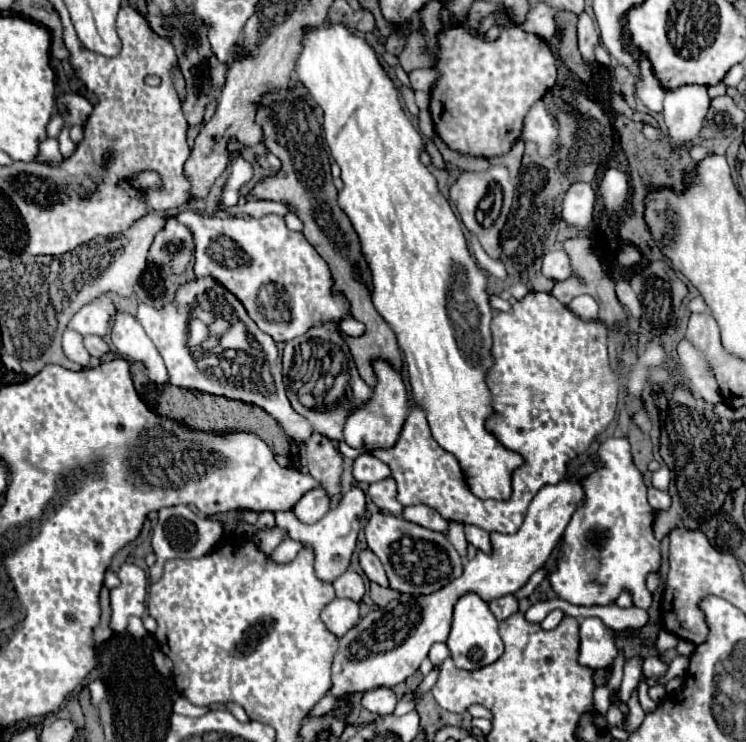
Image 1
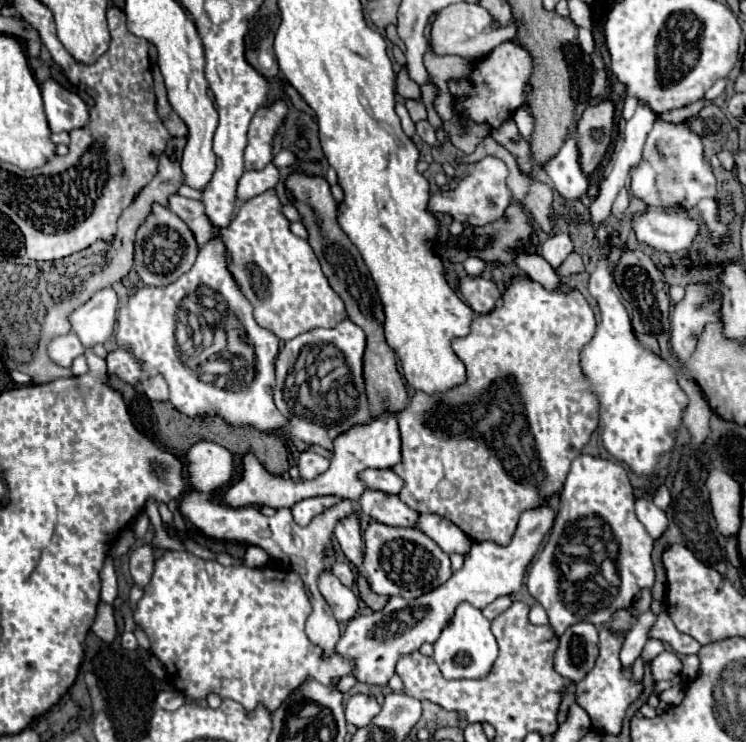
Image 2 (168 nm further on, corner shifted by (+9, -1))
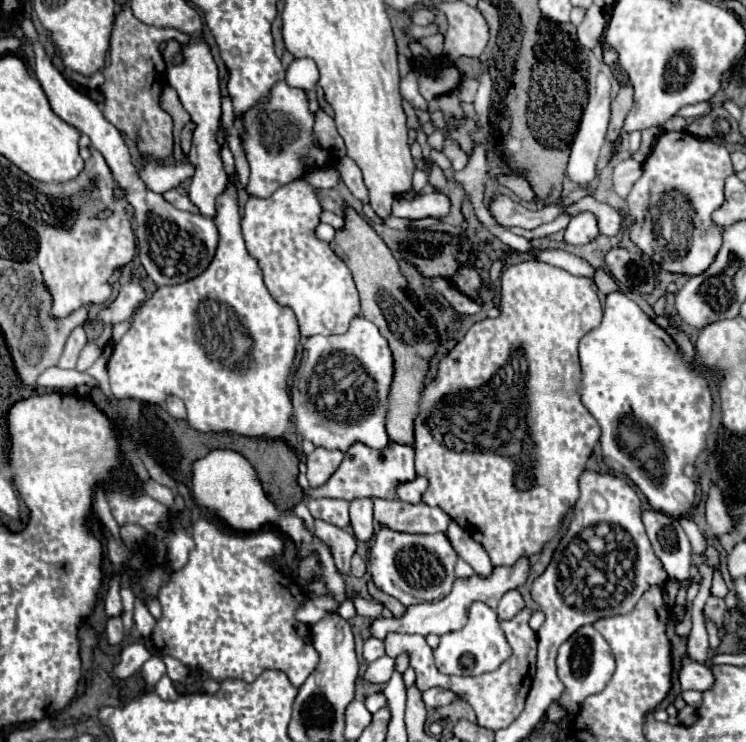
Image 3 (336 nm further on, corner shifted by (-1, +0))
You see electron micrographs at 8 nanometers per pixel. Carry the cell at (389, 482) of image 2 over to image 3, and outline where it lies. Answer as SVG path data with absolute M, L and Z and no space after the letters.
M416 476L412 482L400 482L400 486L396 486L396 496L406 502L420 502L420 496L426 490L426 486L428 486L428 480L422 476Z

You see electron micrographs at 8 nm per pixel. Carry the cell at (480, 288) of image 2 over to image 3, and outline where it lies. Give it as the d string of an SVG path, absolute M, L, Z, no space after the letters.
M472 266L460 268L458 274L452 278L452 282L454 282L454 286L456 286L462 294L466 294L466 296L470 296L470 298L478 298L478 296L480 296L480 290L484 288L482 276L480 276L478 270L472 268Z

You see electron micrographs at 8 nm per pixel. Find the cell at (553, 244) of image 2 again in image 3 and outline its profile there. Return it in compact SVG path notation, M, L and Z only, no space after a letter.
M584 212L584 214L578 214L570 220L568 228L564 230L564 242L566 244L588 244L598 234L600 232L598 232L594 216L590 212Z

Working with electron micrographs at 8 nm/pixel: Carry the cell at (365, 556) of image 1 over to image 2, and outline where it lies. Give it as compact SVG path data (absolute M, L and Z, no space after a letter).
M352 511L348 517L344 517L336 523L334 535L336 535L344 555L350 559L350 563L354 563L358 567L362 563L362 545L364 543L362 543L360 521L358 521L356 511Z

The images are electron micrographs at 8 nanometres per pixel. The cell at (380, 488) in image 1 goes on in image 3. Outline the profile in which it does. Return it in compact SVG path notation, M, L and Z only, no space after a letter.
M374 498L374 518L398 532L434 534L448 528L450 516L428 504L410 504L398 498Z

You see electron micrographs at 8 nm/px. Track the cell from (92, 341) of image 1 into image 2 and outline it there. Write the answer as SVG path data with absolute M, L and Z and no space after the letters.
M70 331L62 337L56 337L48 343L48 357L60 365L60 367L72 367L72 361L84 353L84 347L80 343L80 339Z

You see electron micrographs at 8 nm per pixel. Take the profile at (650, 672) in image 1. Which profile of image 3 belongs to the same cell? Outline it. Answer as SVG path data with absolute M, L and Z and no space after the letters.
M684 656L682 662L680 662L678 680L680 680L682 690L700 690L700 692L704 692L714 684L712 670L706 664L700 664L690 656Z

